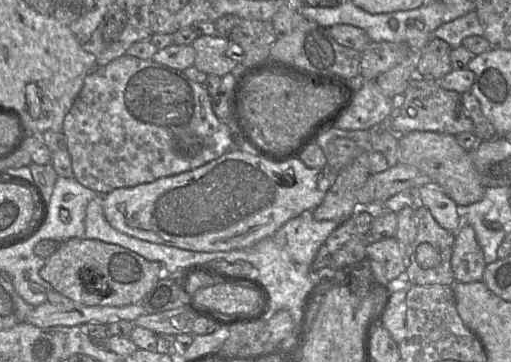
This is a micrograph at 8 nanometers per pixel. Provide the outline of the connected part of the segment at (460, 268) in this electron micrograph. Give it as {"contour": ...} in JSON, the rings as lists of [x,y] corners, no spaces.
{"contour":[[[463,223],[454,233],[450,262],[455,281],[469,283],[482,280],[486,263],[483,250],[471,225]]]}

